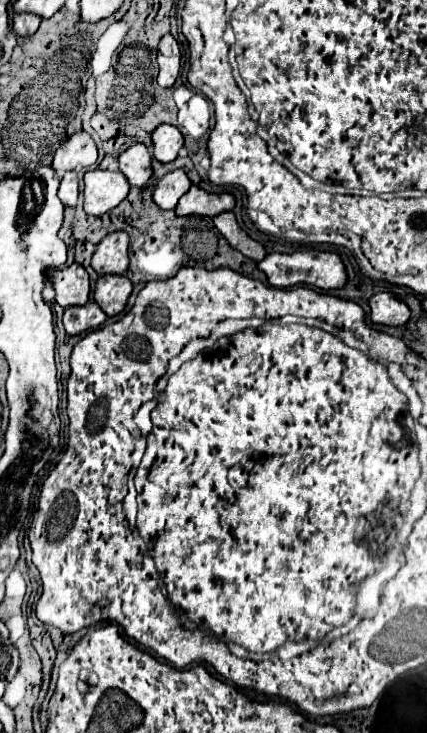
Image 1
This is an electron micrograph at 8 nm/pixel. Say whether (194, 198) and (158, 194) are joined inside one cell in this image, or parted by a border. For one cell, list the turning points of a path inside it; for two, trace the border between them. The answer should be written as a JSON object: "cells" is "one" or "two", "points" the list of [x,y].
{"cells":"two","points":[[174,210],[177,206],[177,203],[179,202],[179,199],[192,187],[192,185]]}

